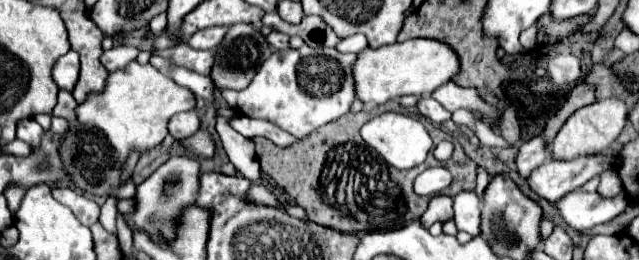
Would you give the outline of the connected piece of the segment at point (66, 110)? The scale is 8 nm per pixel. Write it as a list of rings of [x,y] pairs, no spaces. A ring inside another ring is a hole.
[[[59,90],[59,102],[57,102],[55,110],[53,110],[53,116],[61,116],[61,118],[71,122],[71,118],[75,118],[75,106],[77,106],[77,102],[71,96],[71,92]]]

